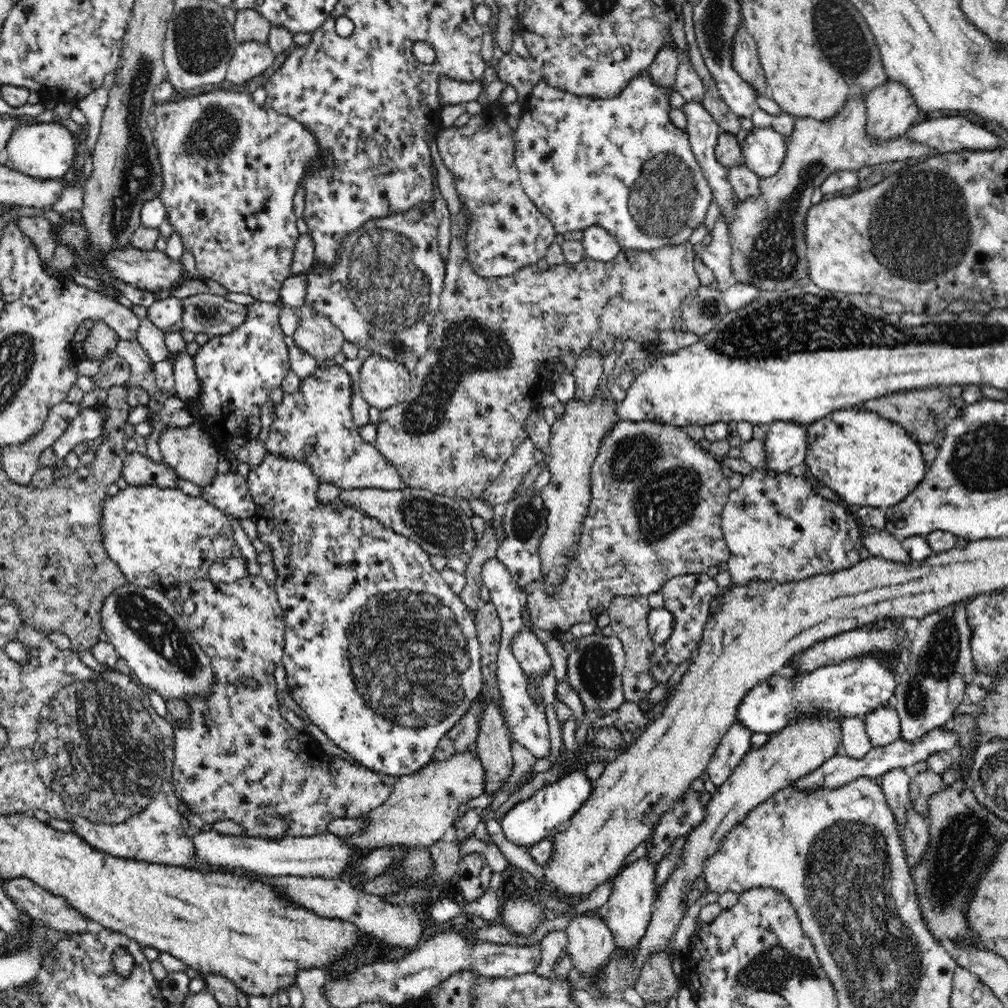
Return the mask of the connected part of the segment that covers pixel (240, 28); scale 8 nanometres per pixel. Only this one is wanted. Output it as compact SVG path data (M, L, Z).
M254 9L237 10L236 20L233 24L236 40L240 42L247 40L267 42L271 25L264 15Z

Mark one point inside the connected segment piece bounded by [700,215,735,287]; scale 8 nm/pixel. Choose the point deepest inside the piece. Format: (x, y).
(717, 256)

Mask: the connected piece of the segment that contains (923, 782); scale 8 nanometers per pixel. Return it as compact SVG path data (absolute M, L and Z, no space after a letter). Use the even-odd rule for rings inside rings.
M932 770L920 772L909 785L910 806L922 819L929 818L930 796L942 790L942 778Z

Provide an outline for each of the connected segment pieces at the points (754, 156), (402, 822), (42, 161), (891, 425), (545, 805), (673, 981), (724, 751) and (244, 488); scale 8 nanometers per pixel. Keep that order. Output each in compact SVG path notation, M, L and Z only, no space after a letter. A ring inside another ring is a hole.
M772 127L752 128L741 148L745 165L760 178L776 175L786 156L786 140Z
M463 753L442 763L430 762L412 775L398 775L392 789L393 793L386 802L366 815L371 822L370 828L346 838L350 843L364 849L398 843L428 848L452 826L462 802L483 794L484 769L477 753Z
M60 121L20 126L12 132L3 155L9 162L16 165L16 170L25 175L41 179L62 178L66 172L70 171L74 164L74 158L76 158L77 149L74 135Z
M863 408L832 412L808 425L805 466L855 508L887 509L914 492L927 475L920 443L902 425Z
M583 766L568 777L560 778L555 784L535 792L532 798L516 804L500 819L506 840L516 846L532 848L542 840L546 840L548 836L552 836L562 825L567 824L592 792L592 784L585 777L584 772Z
M668 948L660 954L650 956L636 980L635 990L645 1003L665 1005L678 992L680 981L674 976L667 957L671 950Z
M737 719L722 737L721 744L716 748L706 770L710 782L715 787L718 788L724 784L735 768L754 748L752 734L750 728Z
M216 471L208 485L200 487L200 496L227 515L252 518L255 504L247 478L235 471Z

